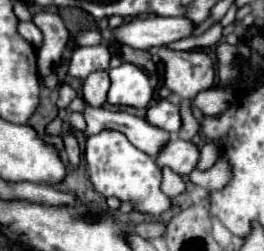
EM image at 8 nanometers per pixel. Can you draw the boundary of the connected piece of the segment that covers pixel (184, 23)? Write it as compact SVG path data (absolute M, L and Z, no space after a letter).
M147 17L123 23L111 29L119 45L129 45L133 49L149 49L157 45L167 45L189 37L193 23L185 17Z

